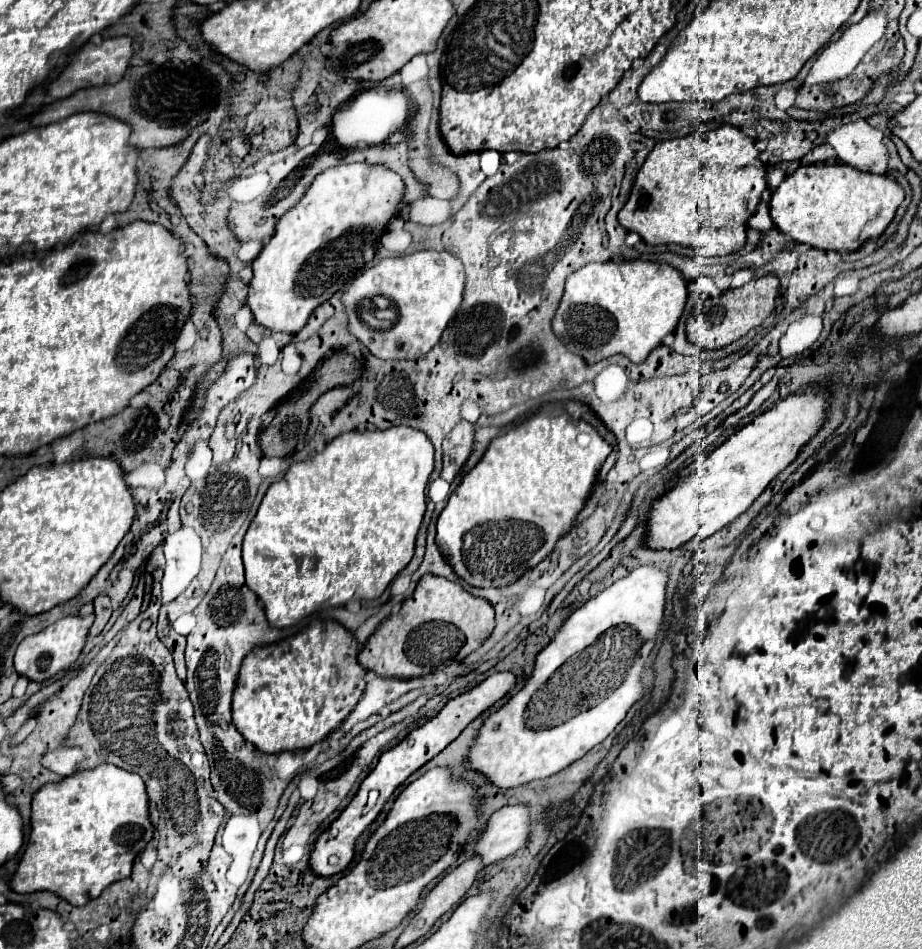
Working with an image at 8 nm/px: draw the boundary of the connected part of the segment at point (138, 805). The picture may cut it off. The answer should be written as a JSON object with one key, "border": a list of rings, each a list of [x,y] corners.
{"border":[[[115,764],[79,770],[59,784],[45,784],[31,810],[29,844],[11,888],[19,894],[51,890],[73,906],[83,906],[113,882],[129,878],[135,858],[155,834],[145,782]]]}

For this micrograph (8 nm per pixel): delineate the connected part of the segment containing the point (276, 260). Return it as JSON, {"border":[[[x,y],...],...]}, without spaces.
{"border":[[[341,164],[315,176],[307,194],[277,222],[271,242],[253,260],[247,306],[255,322],[273,332],[299,332],[317,306],[373,262],[387,224],[399,214],[403,194],[403,178],[381,164]]]}

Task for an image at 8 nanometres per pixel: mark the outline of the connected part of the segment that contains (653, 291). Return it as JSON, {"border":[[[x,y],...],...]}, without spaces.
{"border":[[[625,260],[625,262],[621,262],[621,264],[617,264],[617,262],[589,264],[589,266],[583,266],[581,270],[573,272],[573,274],[567,278],[567,282],[565,282],[565,294],[563,294],[563,298],[561,298],[561,304],[559,304],[559,308],[557,308],[557,314],[555,314],[555,318],[553,318],[553,330],[555,330],[555,336],[557,336],[573,354],[583,356],[587,362],[601,362],[601,360],[605,360],[605,358],[609,358],[609,356],[623,354],[623,356],[627,356],[631,362],[641,364],[641,362],[647,360],[647,356],[649,356],[657,346],[663,344],[663,338],[665,338],[665,336],[669,336],[669,334],[675,332],[677,322],[679,322],[681,314],[683,314],[685,302],[687,302],[687,286],[685,286],[685,280],[683,280],[683,276],[681,276],[675,268],[671,268],[669,264],[663,264],[663,262],[647,262],[647,260]]]}

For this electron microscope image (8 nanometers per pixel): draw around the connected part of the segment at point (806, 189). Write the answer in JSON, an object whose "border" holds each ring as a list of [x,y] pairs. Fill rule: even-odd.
{"border":[[[847,164],[801,166],[773,192],[769,212],[779,230],[795,242],[819,250],[857,250],[867,240],[879,240],[893,222],[905,192],[891,176],[859,172]]]}

